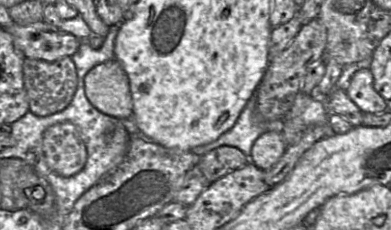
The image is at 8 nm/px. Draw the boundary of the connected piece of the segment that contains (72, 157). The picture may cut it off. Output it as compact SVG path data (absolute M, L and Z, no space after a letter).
M70 122L48 127L43 133L42 148L49 169L62 177L77 174L87 161L87 150L81 133Z

